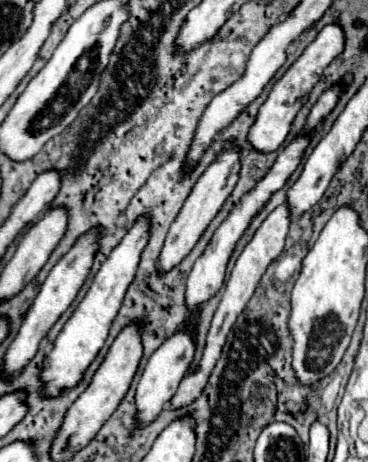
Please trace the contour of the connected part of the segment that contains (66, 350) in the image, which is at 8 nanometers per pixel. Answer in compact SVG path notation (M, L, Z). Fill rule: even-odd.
M140 216L132 224L132 228L126 232L122 242L112 250L112 254L102 264L102 268L98 270L88 294L84 296L84 300L80 302L80 306L76 308L76 312L72 314L72 318L68 320L68 324L64 326L60 336L56 338L54 348L46 354L42 380L46 382L48 396L56 396L64 388L76 386L82 380L84 368L88 368L88 364L96 358L96 354L104 346L106 336L108 336L108 328L120 310L120 304L124 300L128 286L132 284L132 280L136 276L136 268L138 268L140 256L148 244L148 240L150 240L150 218Z

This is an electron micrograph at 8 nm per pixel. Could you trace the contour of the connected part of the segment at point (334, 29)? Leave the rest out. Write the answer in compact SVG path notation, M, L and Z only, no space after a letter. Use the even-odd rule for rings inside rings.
M328 24L324 26L318 36L314 38L314 42L310 42L304 52L300 54L300 58L286 70L286 74L274 84L272 92L268 94L268 100L262 104L258 116L256 116L256 124L252 124L250 128L250 134L248 134L248 140L254 144L254 148L258 148L260 152L272 152L276 150L284 138L288 136L290 132L290 126L292 126L292 120L294 116L298 114L298 110L304 106L304 102L308 100L308 94L310 90L314 88L314 84L320 80L322 72L328 68L328 64L342 54L344 50L344 42L346 42L346 36L344 36L344 28L340 24Z

